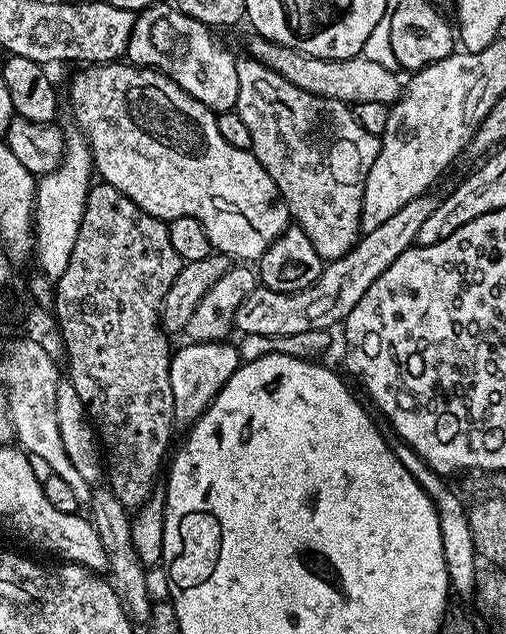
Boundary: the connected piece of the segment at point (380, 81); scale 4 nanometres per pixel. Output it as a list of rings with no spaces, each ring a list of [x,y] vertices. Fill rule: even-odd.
[[[253,35],[248,44],[247,55],[253,60],[262,62],[270,70],[282,74],[286,82],[298,86],[315,96],[337,100],[349,106],[362,102],[382,102],[395,105],[402,96],[402,80],[396,72],[386,70],[379,62],[370,62],[364,55],[346,58],[345,60],[323,60],[307,56],[304,52],[294,50],[290,46],[282,46],[278,42],[268,40],[265,36]]]

